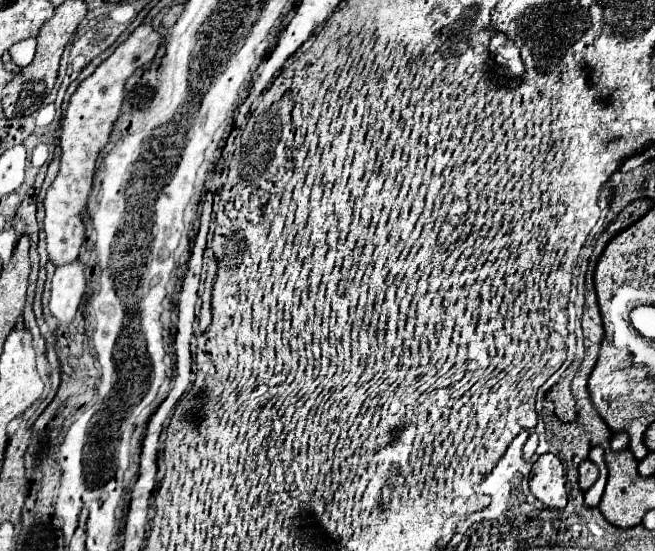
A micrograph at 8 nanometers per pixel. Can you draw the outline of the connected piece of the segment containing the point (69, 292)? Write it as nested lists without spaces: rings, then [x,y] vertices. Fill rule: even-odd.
[[[80,261],[56,267],[56,273],[52,277],[50,311],[58,319],[60,327],[68,327],[68,323],[74,319],[84,291],[86,277]]]

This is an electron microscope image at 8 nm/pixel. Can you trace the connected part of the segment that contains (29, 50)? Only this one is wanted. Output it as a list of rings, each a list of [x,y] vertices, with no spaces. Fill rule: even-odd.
[[[24,39],[10,47],[10,57],[18,67],[26,67],[34,59],[34,47],[36,47],[34,39]]]

